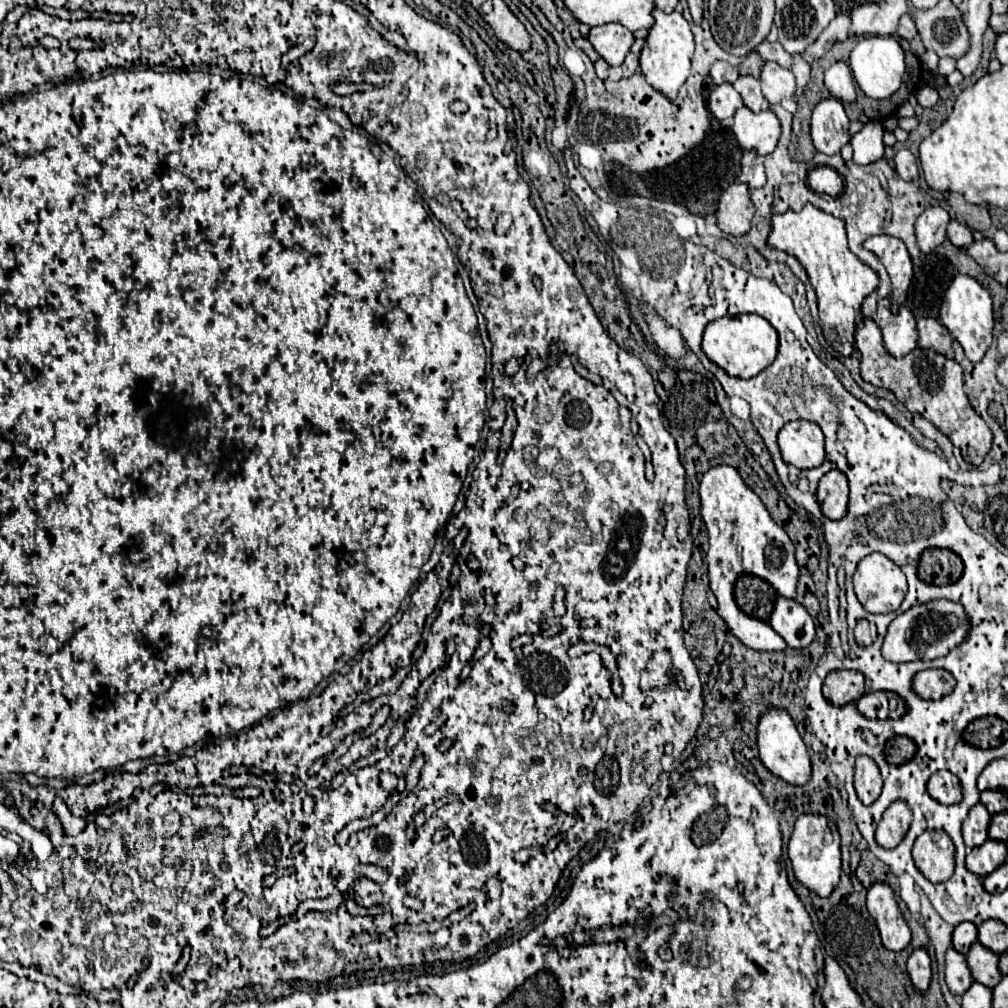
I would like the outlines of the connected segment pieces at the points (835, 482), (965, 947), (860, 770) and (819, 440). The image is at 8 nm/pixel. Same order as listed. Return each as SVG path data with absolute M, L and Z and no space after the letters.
M829 470L819 480L817 502L821 512L829 520L841 520L847 514L847 496L849 496L847 478L839 470Z
M961 922L959 926L955 926L953 930L953 948L959 954L967 954L971 944L977 940L977 928L971 922Z
M869 756L857 758L857 764L855 764L855 790L857 790L859 800L865 806L873 804L879 798L881 788L883 788L883 780L881 780L881 774L877 770L877 764Z
M807 420L787 422L779 432L777 444L783 460L801 470L815 468L825 458L823 432L817 424Z

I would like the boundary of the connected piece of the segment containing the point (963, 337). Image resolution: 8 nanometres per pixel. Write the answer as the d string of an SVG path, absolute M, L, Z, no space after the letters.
M957 274L953 278L953 282L949 284L949 288L945 290L945 296L943 296L939 320L941 320L941 324L945 324L945 328L951 332L951 336L963 346L965 356L971 362L979 362L983 358L983 354L991 346L991 332L993 332L995 320L993 320L991 296L989 296L989 292L985 292L985 288L977 280L973 280L971 276L965 276L965 274Z

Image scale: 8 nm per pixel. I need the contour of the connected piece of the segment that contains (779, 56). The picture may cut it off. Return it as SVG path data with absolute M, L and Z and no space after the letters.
M763 40L755 50L759 52L759 56L761 56L765 62L773 60L773 62L777 62L777 64L783 66L783 68L791 68L791 64L793 64L793 58L783 50L783 46L781 46L779 42L773 42L773 44L771 44L771 42Z

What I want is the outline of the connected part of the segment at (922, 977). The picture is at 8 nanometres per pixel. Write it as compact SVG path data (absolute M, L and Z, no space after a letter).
M923 948L913 950L913 954L907 960L907 972L911 976L911 982L917 990L927 992L929 980L931 980L931 960Z

